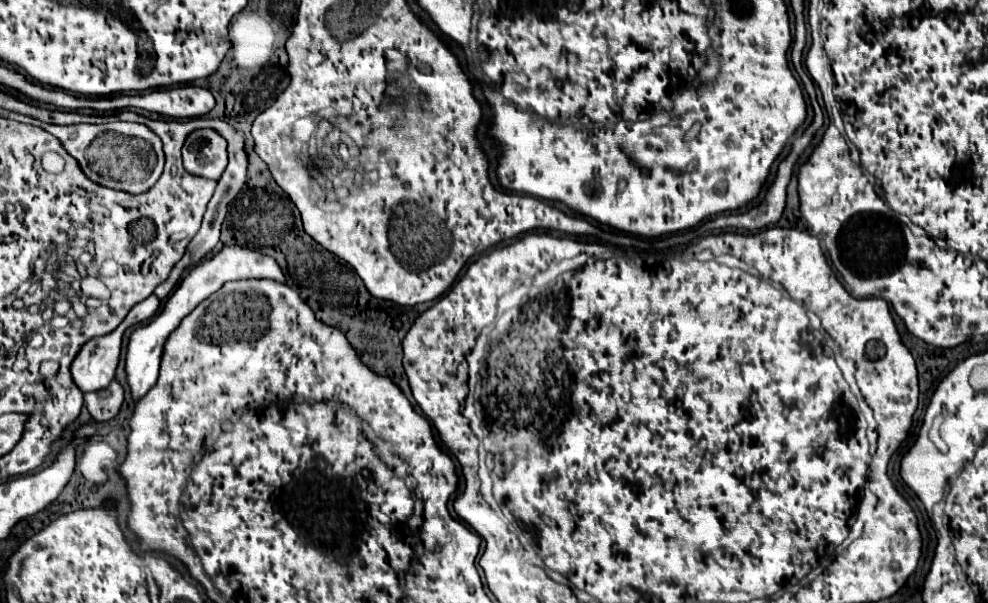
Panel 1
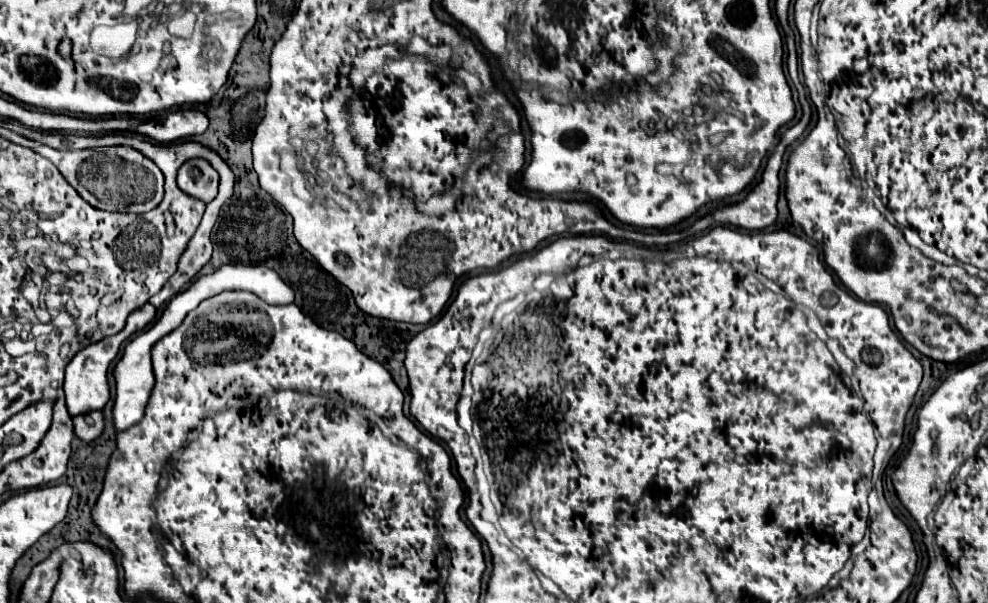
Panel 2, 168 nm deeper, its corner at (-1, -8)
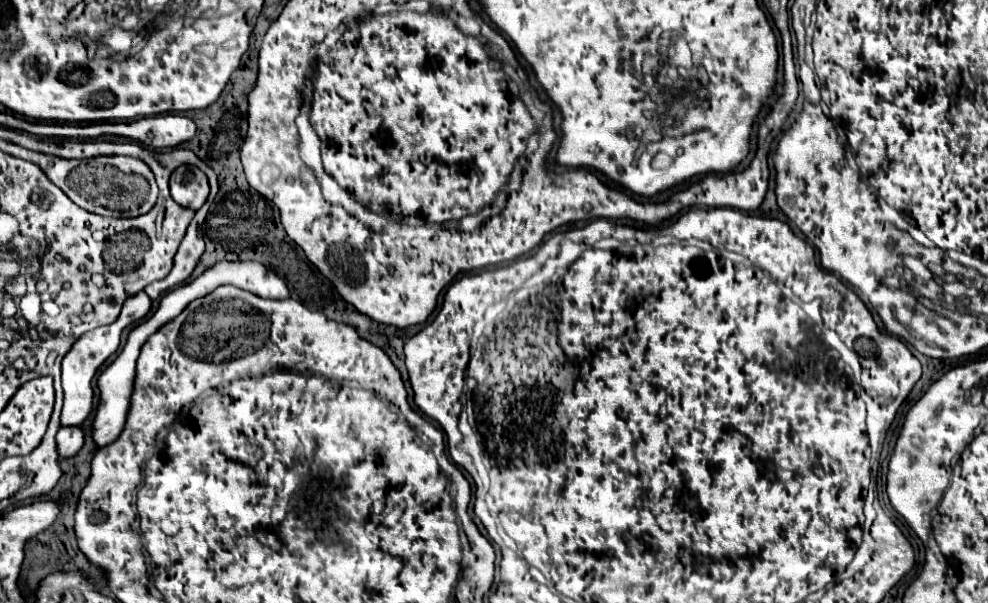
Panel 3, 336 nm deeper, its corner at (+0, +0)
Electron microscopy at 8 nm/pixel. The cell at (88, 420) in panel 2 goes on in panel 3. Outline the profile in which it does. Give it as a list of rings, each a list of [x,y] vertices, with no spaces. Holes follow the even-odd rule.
[[[80,426],[60,428],[58,434],[56,434],[56,442],[58,442],[60,458],[74,456],[82,448],[82,444],[84,444],[84,430]]]

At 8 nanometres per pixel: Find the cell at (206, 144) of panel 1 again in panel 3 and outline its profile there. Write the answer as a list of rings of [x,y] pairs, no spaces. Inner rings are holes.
[[[184,164],[172,172],[170,192],[178,204],[198,210],[206,202],[208,190],[208,176],[198,166]]]

